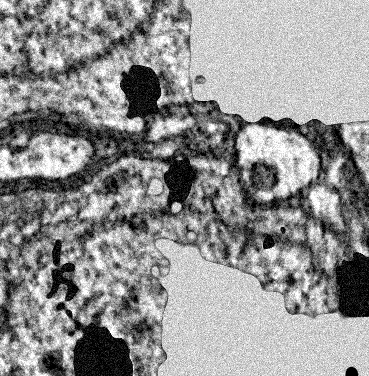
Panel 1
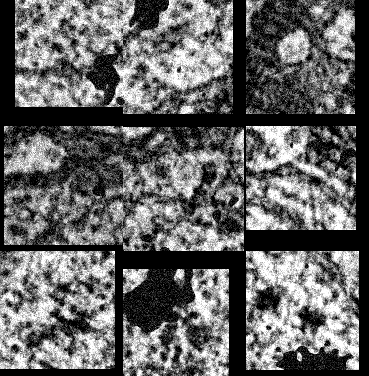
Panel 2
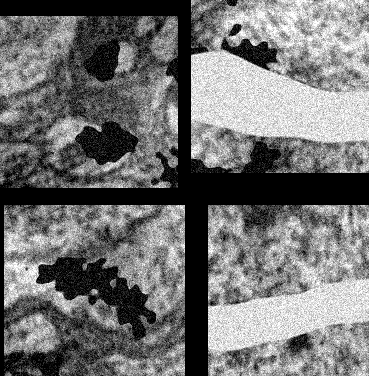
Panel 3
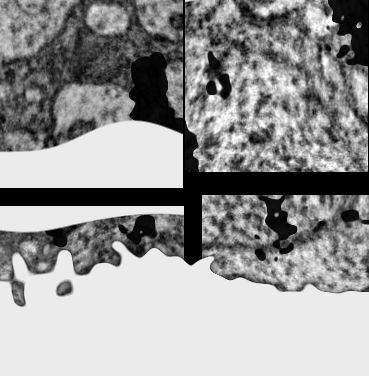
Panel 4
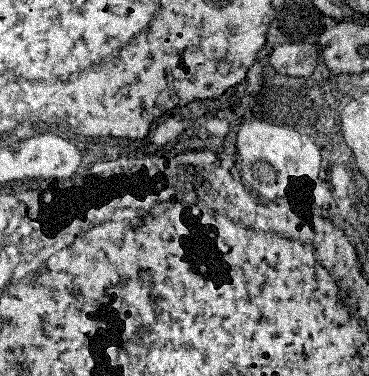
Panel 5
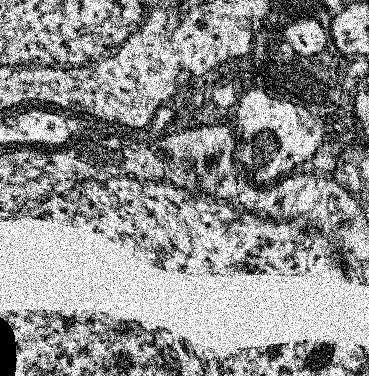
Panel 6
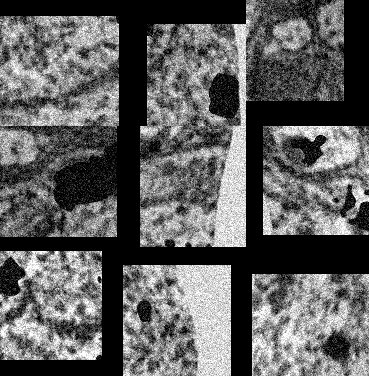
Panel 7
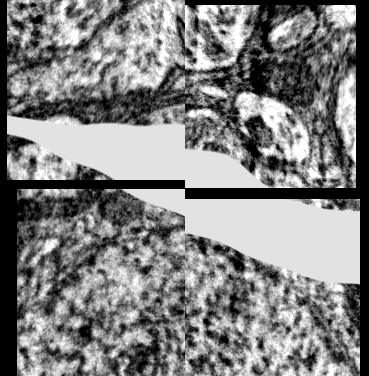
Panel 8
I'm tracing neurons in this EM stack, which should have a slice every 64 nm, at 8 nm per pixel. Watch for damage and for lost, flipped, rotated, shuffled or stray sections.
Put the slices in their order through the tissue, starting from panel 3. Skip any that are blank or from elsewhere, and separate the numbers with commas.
3, 2, 6, 7, 8, 5, 4, 1

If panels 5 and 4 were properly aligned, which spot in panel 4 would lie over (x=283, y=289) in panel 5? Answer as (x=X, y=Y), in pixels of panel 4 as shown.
(x=279, y=113)

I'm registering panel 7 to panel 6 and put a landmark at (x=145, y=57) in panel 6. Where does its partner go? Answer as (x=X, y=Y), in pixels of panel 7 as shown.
(x=163, y=102)

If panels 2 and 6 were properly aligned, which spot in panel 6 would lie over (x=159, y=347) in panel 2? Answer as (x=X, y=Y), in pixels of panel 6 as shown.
(x=174, y=365)

